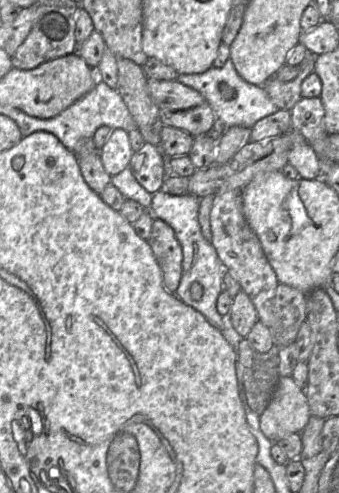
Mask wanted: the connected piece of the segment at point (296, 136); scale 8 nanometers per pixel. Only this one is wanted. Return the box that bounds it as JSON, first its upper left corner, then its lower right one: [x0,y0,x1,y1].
[288,131,321,179]

